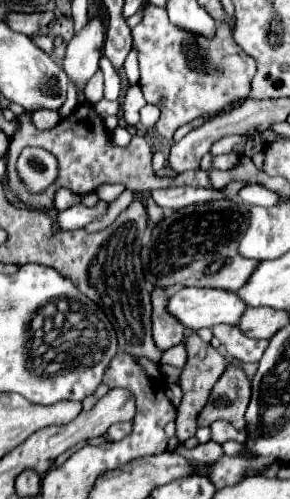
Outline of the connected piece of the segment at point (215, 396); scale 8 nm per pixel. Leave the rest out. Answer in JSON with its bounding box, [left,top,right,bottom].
[199,365,251,431]

